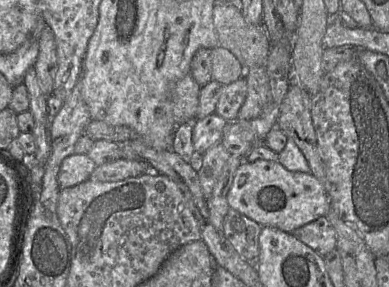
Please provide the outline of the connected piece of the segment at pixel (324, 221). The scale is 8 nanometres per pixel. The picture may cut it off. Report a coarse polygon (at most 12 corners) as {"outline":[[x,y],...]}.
{"outline":[[321,216],[291,234],[323,257],[336,249],[336,231]]}

